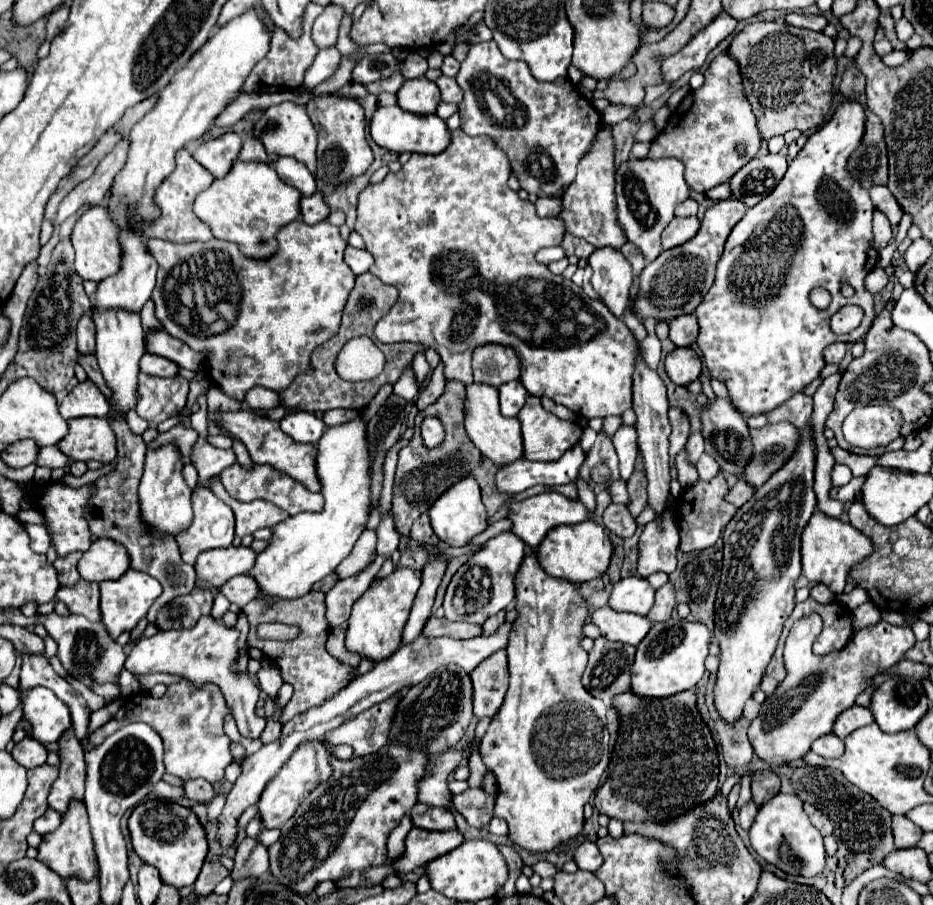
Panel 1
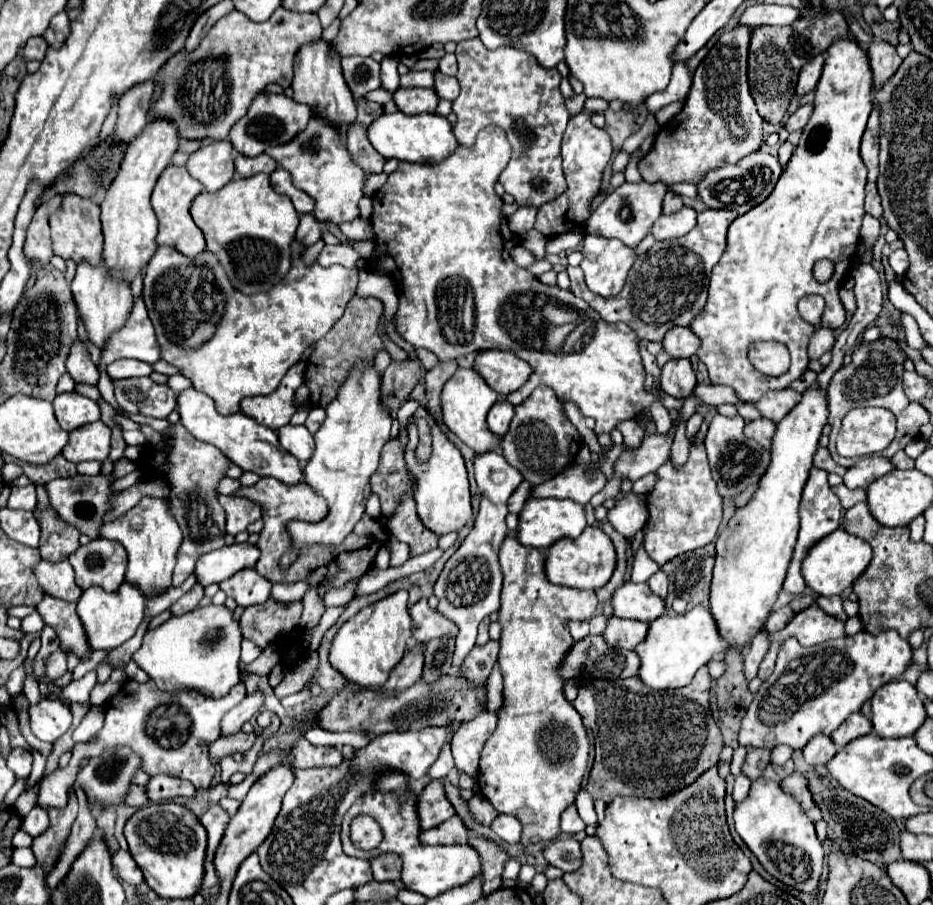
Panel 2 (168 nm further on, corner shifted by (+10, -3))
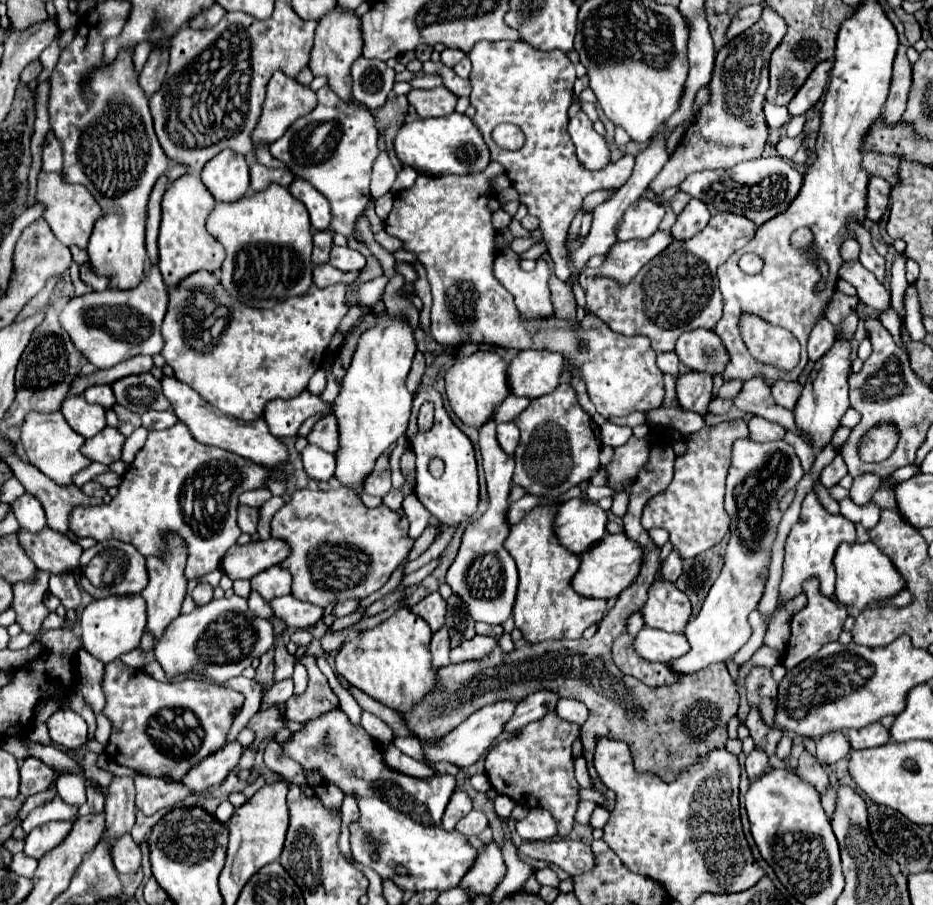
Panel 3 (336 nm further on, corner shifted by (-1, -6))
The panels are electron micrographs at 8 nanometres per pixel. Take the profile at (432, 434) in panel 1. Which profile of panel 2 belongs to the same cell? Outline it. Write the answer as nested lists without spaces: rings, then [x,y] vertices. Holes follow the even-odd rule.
[[[420,407],[414,417],[424,417],[432,431],[432,455],[426,463],[418,463],[416,447],[418,447],[418,427],[416,423],[408,425],[408,445],[406,445],[406,467],[414,473],[418,485],[414,501],[418,505],[418,517],[422,519],[424,527],[432,533],[446,535],[452,531],[460,531],[472,519],[472,505],[470,505],[470,489],[468,489],[468,473],[464,467],[464,459],[454,443],[444,435],[440,425],[428,415],[424,407]]]

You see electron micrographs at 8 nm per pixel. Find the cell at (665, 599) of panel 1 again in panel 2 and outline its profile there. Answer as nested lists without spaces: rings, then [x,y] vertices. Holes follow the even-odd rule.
[[[660,569],[658,573],[654,573],[654,575],[650,577],[650,581],[648,581],[648,587],[652,589],[654,595],[666,599],[666,591],[668,591],[668,577],[666,577],[666,573],[664,573],[662,569]]]

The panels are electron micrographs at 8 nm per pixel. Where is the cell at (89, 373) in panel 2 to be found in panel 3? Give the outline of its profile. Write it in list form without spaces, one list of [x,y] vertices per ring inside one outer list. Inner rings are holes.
[[[103,384],[103,386],[91,386],[89,390],[85,390],[85,400],[89,404],[99,404],[103,408],[111,408],[115,404],[115,396],[113,396],[113,390],[111,386]]]

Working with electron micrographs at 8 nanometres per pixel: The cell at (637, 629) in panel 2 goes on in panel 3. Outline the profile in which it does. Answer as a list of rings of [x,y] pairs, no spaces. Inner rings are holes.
[[[645,626],[637,634],[635,650],[647,660],[671,662],[671,660],[687,654],[691,648],[689,648],[685,634],[669,634],[669,632],[651,630]]]

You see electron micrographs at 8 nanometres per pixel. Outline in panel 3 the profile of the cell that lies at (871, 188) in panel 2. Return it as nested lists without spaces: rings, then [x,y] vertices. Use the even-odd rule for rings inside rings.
[[[871,176],[867,184],[867,218],[873,222],[879,222],[883,212],[887,210],[887,200],[889,200],[891,186],[883,178]]]

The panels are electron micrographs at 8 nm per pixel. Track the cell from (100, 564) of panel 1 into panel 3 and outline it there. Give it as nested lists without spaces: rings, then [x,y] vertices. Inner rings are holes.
[[[117,540],[111,542],[101,542],[97,546],[93,546],[91,550],[87,550],[83,554],[83,564],[81,568],[87,566],[85,560],[89,560],[89,556],[95,554],[113,554],[115,558],[115,582],[111,586],[101,586],[95,588],[89,582],[83,582],[83,590],[87,590],[93,598],[107,598],[107,596],[123,596],[123,594],[139,594],[149,578],[147,578],[147,568],[145,568],[145,556],[141,556],[131,544],[123,544]]]

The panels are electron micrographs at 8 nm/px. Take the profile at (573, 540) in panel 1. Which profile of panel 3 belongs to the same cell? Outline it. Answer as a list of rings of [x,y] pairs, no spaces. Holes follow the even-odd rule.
[[[607,534],[601,544],[593,546],[593,550],[587,550],[581,554],[581,570],[573,578],[573,588],[581,596],[591,598],[617,598],[625,588],[629,588],[635,578],[639,576],[643,562],[643,548],[627,538],[625,534]]]

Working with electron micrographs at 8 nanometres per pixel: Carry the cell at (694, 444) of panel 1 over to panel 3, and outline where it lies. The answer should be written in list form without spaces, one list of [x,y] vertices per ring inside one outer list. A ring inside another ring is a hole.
[[[715,398],[715,400],[709,404],[709,412],[711,412],[711,414],[725,414],[731,406],[733,406],[733,400]]]

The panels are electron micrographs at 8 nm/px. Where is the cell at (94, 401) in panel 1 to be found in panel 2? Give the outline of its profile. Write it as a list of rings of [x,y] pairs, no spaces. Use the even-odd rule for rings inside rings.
[[[76,391],[60,393],[54,399],[54,415],[64,431],[72,431],[76,427],[82,427],[84,423],[92,423],[100,419],[98,405]]]

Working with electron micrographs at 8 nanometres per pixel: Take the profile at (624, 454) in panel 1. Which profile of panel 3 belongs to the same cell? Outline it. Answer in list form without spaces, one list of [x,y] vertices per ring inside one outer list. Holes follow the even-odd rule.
[[[605,422],[601,426],[601,440],[605,446],[611,446],[611,448],[617,448],[621,444],[625,444],[629,438],[631,438],[631,428],[627,426],[615,426],[611,422]]]

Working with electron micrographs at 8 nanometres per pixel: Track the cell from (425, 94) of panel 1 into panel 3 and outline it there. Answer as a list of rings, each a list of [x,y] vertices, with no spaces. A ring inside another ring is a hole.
[[[439,86],[433,90],[411,90],[407,98],[409,98],[409,104],[415,106],[421,118],[447,116],[455,112],[455,104],[457,104],[457,96],[449,92],[445,86]]]

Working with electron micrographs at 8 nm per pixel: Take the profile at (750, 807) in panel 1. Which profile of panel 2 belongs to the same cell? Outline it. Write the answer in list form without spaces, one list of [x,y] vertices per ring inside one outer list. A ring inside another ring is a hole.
[[[740,773],[736,783],[734,783],[734,793],[732,793],[732,799],[734,799],[734,805],[740,805],[742,799],[748,797],[748,791],[750,791],[750,781]]]

